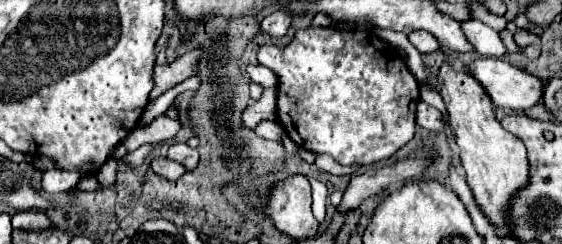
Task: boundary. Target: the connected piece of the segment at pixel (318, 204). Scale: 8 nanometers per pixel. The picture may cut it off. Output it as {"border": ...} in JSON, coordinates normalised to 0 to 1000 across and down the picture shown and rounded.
{"border":[[[560,730],[550,738],[557,770],[557,877],[568,910],[578,902],[578,836],[582,836],[582,762]]]}

